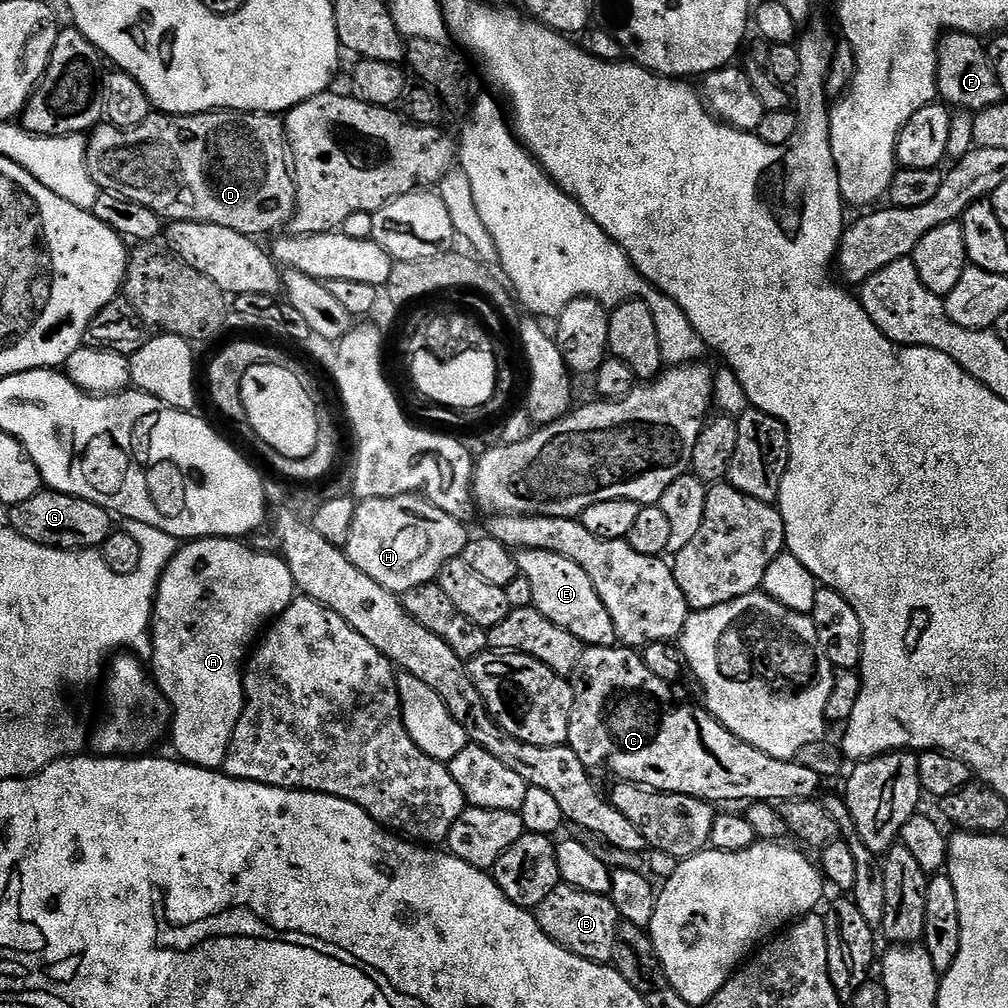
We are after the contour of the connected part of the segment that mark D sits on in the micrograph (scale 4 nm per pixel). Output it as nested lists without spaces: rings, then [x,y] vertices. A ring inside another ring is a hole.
[[[217,112],[215,114],[201,114],[199,116],[169,116],[167,114],[153,114],[146,122],[136,128],[115,128],[113,124],[101,122],[92,129],[87,137],[88,169],[92,171],[94,182],[101,193],[109,196],[120,196],[135,204],[146,206],[158,214],[164,222],[194,222],[195,224],[213,224],[234,230],[243,236],[263,238],[267,232],[280,228],[284,223],[293,219],[296,210],[296,177],[290,163],[290,149],[288,133],[284,130],[284,121],[276,114],[233,114],[231,112]],[[112,159],[116,164],[104,164]]]

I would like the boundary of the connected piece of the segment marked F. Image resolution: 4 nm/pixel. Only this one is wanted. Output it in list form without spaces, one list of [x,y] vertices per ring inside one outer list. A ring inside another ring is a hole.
[[[949,31],[939,41],[935,61],[939,99],[947,102],[953,109],[975,114],[1005,99],[1006,94],[998,82],[985,41],[981,37],[971,36],[968,32]]]

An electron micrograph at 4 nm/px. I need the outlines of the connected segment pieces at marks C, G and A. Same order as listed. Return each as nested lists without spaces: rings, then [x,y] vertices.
[[[613,646],[611,648],[594,648],[585,647],[582,658],[578,662],[574,673],[574,687],[576,689],[576,701],[574,702],[574,710],[570,714],[570,726],[568,727],[567,747],[574,750],[574,754],[578,754],[578,758],[589,770],[595,770],[605,764],[610,771],[616,775],[615,779],[620,782],[629,784],[642,784],[645,789],[655,790],[657,792],[673,792],[674,794],[686,794],[693,796],[699,800],[709,802],[717,802],[716,800],[744,800],[743,802],[783,802],[785,800],[810,800],[817,795],[822,784],[822,777],[814,774],[807,766],[796,764],[795,760],[779,760],[778,758],[770,758],[770,754],[766,754],[762,750],[758,750],[754,746],[750,746],[746,742],[742,742],[725,724],[721,724],[707,707],[696,704],[672,704],[672,688],[673,685],[667,680],[658,678],[658,674],[650,674],[650,670],[646,666],[643,655],[639,651],[633,650],[627,646]]]
[[[41,490],[34,498],[11,509],[13,532],[22,534],[30,542],[38,542],[47,548],[65,550],[99,549],[114,531],[113,513],[94,502],[86,502],[77,496],[51,490]]]
[[[205,538],[203,540],[187,541],[177,551],[176,557],[168,563],[168,569],[165,570],[164,577],[160,579],[160,590],[156,593],[150,660],[156,663],[156,672],[154,668],[155,683],[166,697],[167,703],[169,700],[172,703],[173,710],[176,711],[176,717],[172,720],[172,744],[176,747],[177,754],[175,753],[175,755],[183,763],[192,764],[195,768],[223,769],[224,759],[228,757],[228,747],[234,738],[234,730],[244,713],[244,673],[246,671],[246,661],[250,656],[250,649],[257,643],[261,633],[269,627],[270,622],[275,621],[277,616],[281,616],[292,605],[297,592],[298,589],[288,569],[288,563],[283,558],[276,554],[265,554],[252,546],[247,548],[244,542],[236,538]]]

